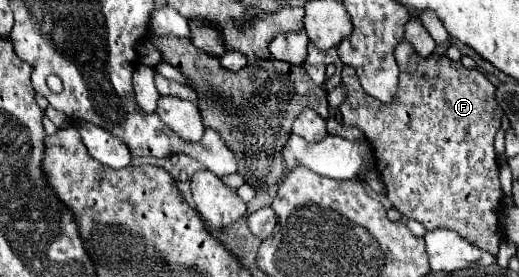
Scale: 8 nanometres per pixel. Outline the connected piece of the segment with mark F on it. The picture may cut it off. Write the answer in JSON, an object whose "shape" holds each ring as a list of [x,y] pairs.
{"shape":[[[407,41],[397,45],[397,65],[401,69],[399,91],[393,103],[385,105],[375,97],[369,97],[353,71],[353,67],[343,67],[341,87],[347,99],[341,103],[339,111],[343,115],[343,125],[357,125],[373,151],[375,165],[385,183],[385,193],[393,207],[407,219],[423,223],[427,231],[433,229],[453,229],[469,243],[497,255],[499,243],[503,241],[501,231],[501,183],[499,183],[499,163],[493,149],[495,133],[499,131],[503,109],[495,101],[495,87],[477,69],[465,69],[461,63],[451,61],[445,55],[431,55],[427,59],[417,57]]]}

